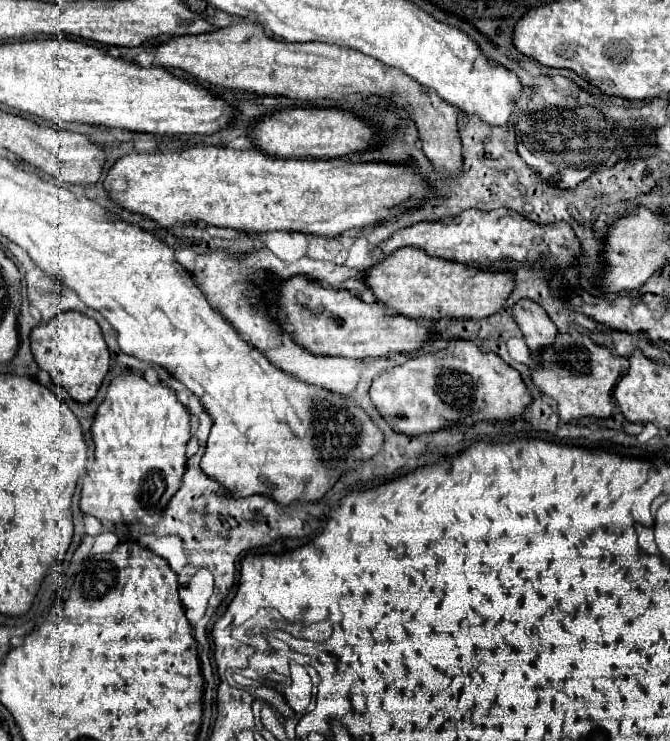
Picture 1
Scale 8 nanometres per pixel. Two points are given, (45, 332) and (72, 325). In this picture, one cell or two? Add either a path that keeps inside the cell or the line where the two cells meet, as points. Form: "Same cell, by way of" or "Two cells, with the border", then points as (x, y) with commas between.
Same cell, by way of (52, 324)

